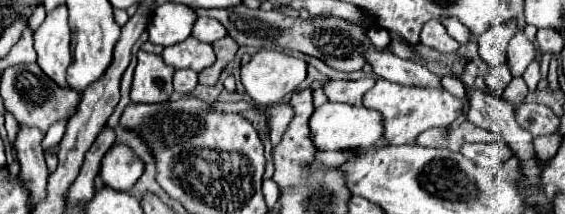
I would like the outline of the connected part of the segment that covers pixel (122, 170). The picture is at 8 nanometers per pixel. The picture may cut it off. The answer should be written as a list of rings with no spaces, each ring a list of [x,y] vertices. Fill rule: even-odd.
[[[116,143],[108,149],[100,167],[102,181],[116,191],[130,191],[142,173],[144,161],[140,165],[138,155],[122,143]]]

